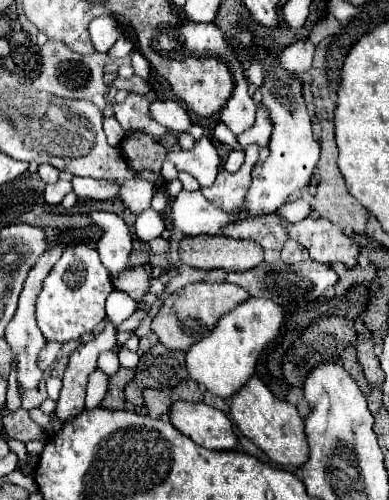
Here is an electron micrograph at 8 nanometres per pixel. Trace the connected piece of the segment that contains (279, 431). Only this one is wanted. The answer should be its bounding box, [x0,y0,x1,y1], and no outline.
[232,377,308,467]

